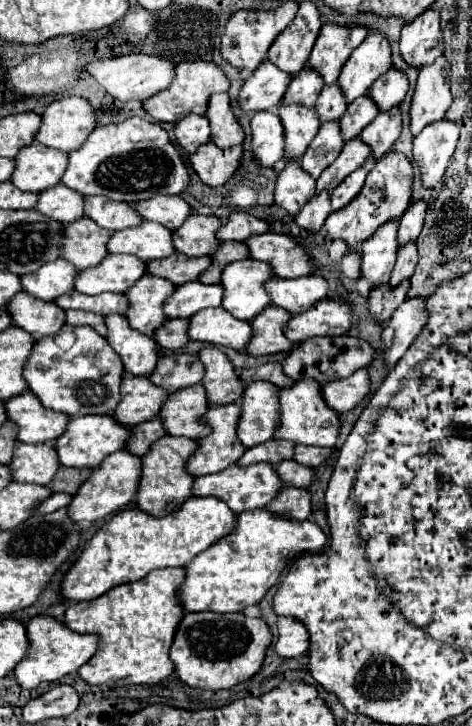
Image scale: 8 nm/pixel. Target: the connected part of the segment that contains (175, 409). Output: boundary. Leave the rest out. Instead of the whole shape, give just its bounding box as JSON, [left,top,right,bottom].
[160,385,212,441]

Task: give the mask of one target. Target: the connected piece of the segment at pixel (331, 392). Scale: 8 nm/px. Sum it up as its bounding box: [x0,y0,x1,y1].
[324,369,370,413]

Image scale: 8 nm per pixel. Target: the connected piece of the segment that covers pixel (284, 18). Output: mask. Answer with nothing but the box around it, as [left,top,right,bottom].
[222,1,298,69]

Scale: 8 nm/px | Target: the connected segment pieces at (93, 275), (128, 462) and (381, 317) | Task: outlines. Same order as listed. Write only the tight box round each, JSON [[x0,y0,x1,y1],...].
[[76,255,146,295],[66,451,142,523],[368,279,410,321]]

